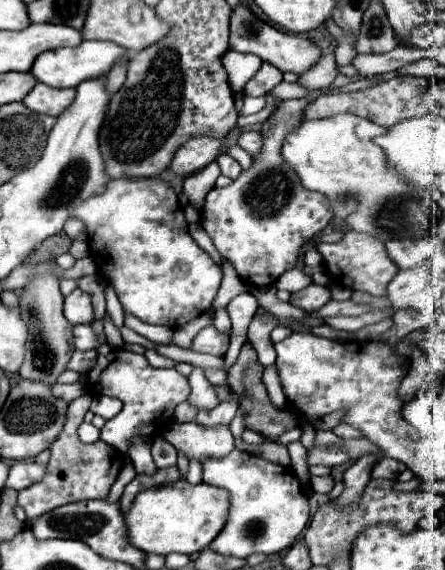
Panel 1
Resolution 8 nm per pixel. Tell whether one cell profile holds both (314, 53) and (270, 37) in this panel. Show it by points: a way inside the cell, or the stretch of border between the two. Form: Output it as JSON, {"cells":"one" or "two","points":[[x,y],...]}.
{"cells":"one","points":[[288,46]]}

